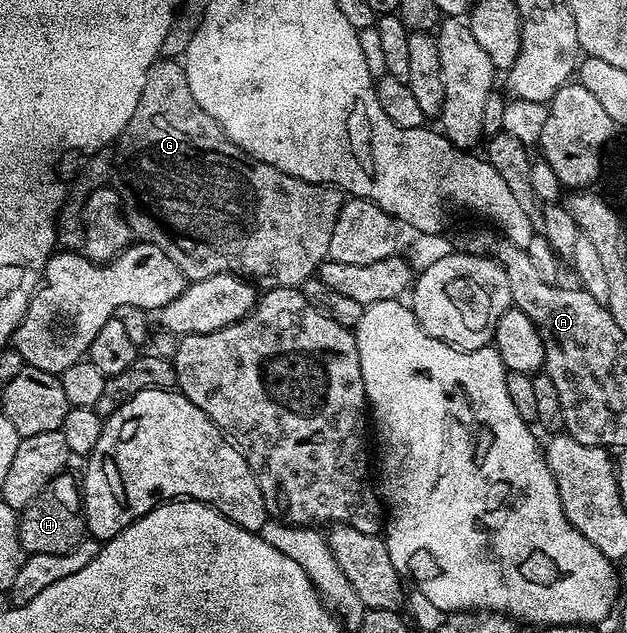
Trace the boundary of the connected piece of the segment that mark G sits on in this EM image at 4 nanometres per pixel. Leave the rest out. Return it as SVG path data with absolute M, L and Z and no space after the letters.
M151 72L150 78L144 83L140 103L136 103L136 111L132 111L132 119L128 119L128 127L116 142L112 188L118 193L118 198L122 200L124 215L130 224L131 234L135 238L164 247L167 258L173 264L175 261L182 268L183 275L190 281L199 281L211 273L225 271L241 275L243 278L245 278L244 276L255 277L258 280L259 290L262 291L301 287L306 280L313 278L319 272L317 269L329 255L329 243L340 214L339 207L334 206L334 196L336 196L334 186L313 185L304 179L296 179L296 175L288 175L268 163L260 163L260 159L256 159L240 147L236 147L236 143L232 143L232 139L228 139L228 135L220 127L220 123L216 123L216 119L212 119L212 115L208 115L208 111L198 108L196 99L192 99L192 87L188 87L185 72L158 72Z

